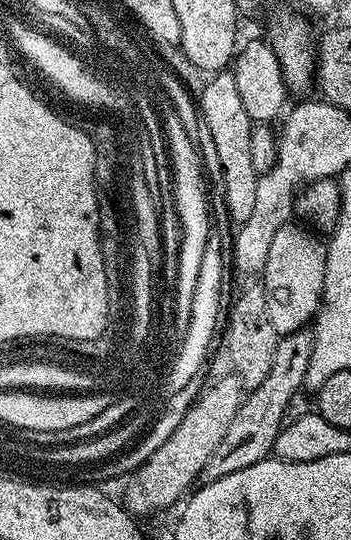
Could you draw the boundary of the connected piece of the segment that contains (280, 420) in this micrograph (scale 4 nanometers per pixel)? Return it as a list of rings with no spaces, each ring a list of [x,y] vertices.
[[[307,328],[283,334],[277,340],[270,375],[266,375],[259,387],[245,396],[230,427],[226,427],[226,435],[222,435],[222,443],[218,443],[214,455],[206,459],[206,467],[202,467],[198,478],[200,485],[208,485],[214,479],[222,479],[222,475],[230,475],[234,471],[242,471],[242,467],[268,460],[276,448],[276,436],[285,424],[290,399],[305,388],[304,376],[310,363],[313,340],[313,334]]]

